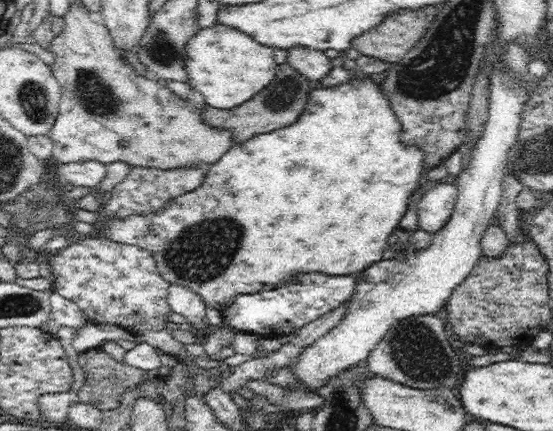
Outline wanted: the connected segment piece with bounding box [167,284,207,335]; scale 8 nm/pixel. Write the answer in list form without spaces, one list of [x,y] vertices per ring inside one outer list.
[[[171,284],[167,292],[167,304],[171,312],[184,316],[187,322],[193,324],[193,333],[200,335],[204,332],[207,306],[197,292],[179,284]]]

